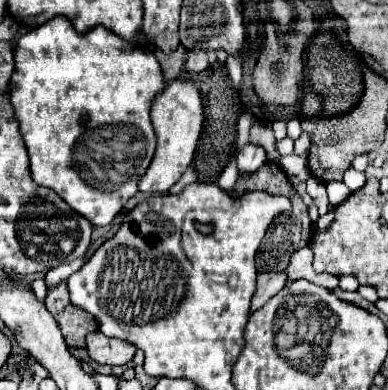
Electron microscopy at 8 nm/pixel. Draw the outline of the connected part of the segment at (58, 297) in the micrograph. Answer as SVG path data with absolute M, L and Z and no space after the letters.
M60 282L58 286L46 292L44 304L52 312L52 316L58 320L58 326L62 328L62 334L70 348L84 348L86 334L98 330L98 322L90 314L86 314L84 308L70 304L66 282Z

